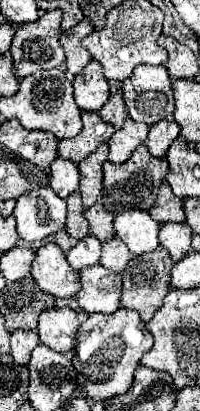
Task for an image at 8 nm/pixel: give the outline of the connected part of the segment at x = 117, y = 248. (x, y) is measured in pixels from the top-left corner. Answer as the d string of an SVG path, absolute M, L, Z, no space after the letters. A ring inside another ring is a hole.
M113 237L111 241L103 243L103 255L101 255L101 265L103 267L121 273L127 265L129 257L131 257L131 253L127 251L127 245L121 239Z

